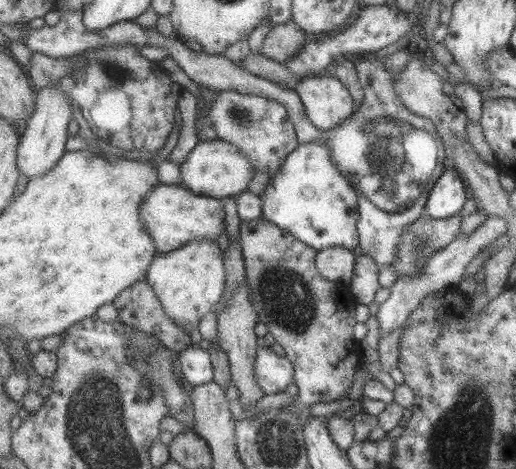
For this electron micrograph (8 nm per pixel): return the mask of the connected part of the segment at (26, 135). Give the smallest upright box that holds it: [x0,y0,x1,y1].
[16,84,74,179]

